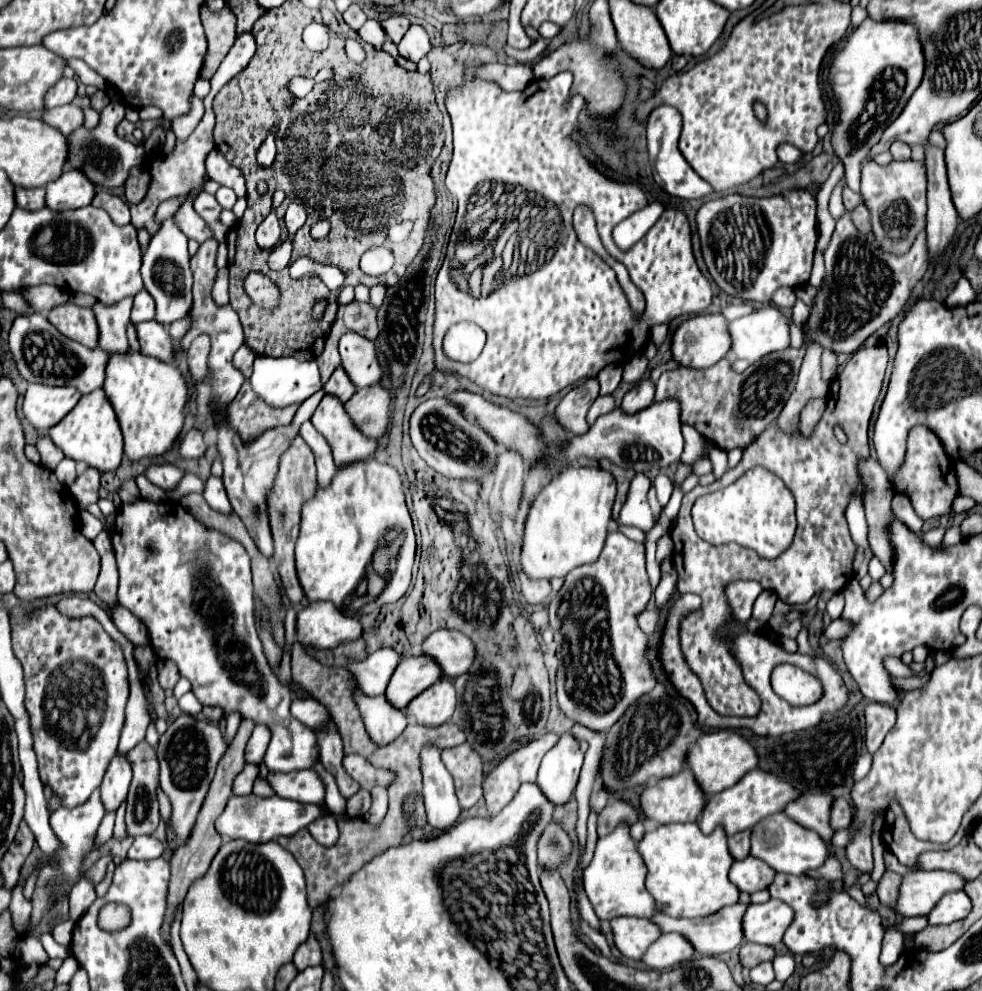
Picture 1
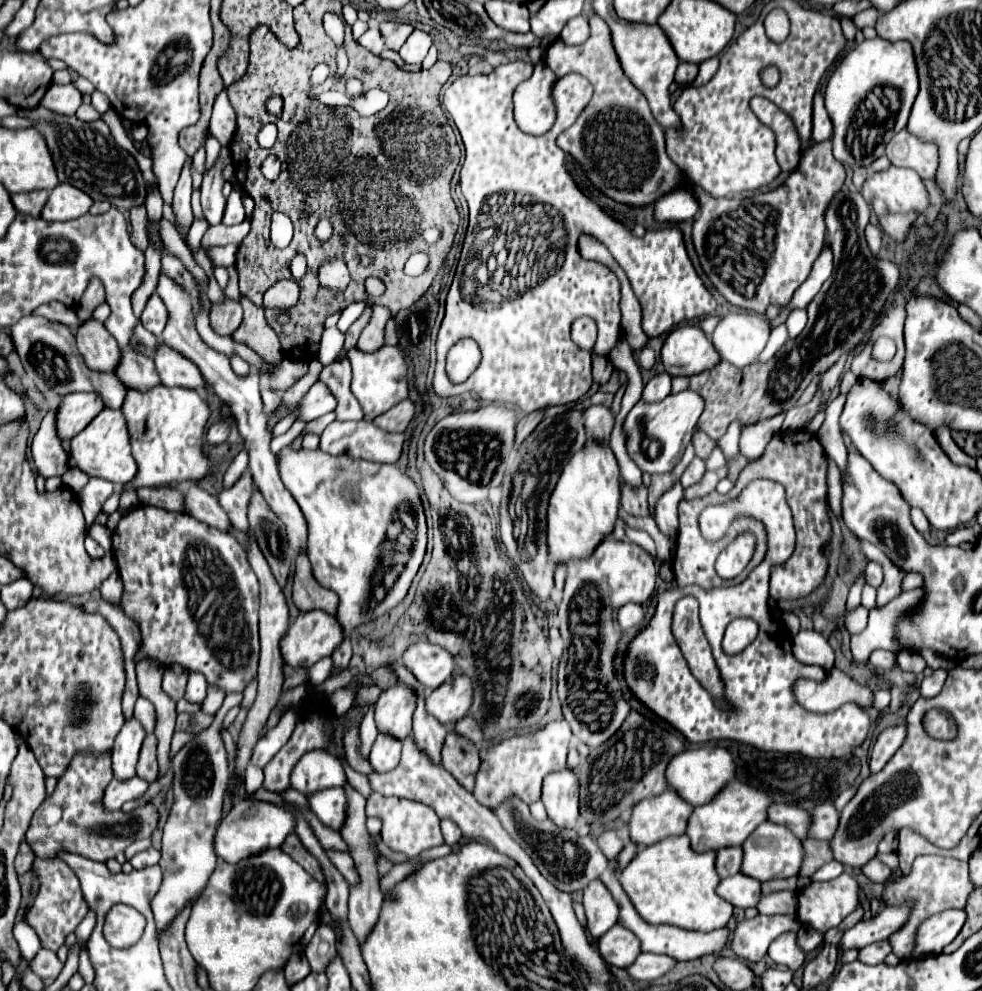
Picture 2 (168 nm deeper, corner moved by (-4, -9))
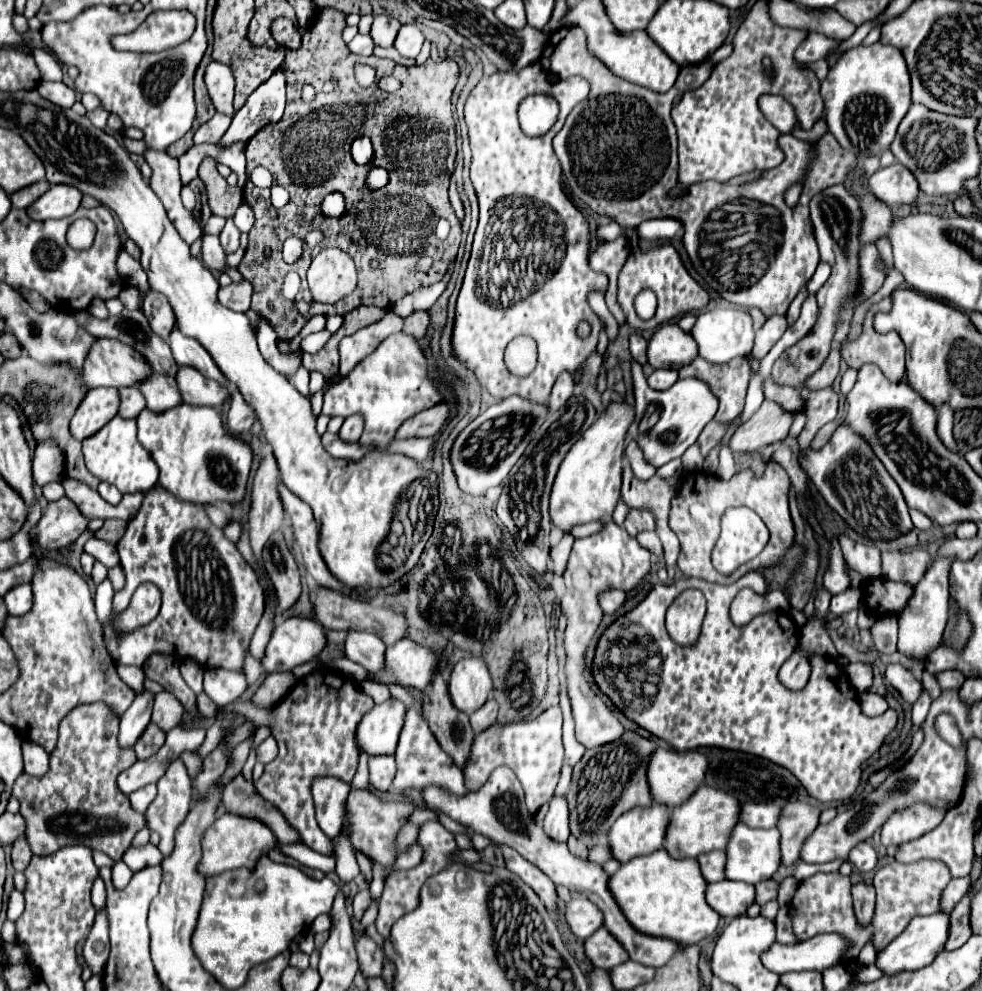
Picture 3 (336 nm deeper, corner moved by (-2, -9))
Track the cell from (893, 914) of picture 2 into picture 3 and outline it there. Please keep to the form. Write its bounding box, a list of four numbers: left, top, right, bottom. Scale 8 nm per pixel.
[762,934,852,974]

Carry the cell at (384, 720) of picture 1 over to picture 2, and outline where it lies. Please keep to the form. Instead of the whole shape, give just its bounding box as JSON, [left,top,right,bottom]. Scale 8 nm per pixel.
[370,734,402,772]

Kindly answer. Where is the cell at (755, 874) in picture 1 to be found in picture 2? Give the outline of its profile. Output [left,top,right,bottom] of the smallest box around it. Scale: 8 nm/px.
[716,874,760,908]

